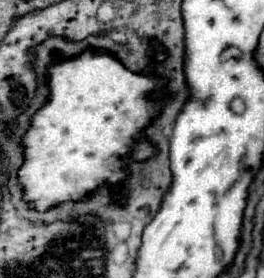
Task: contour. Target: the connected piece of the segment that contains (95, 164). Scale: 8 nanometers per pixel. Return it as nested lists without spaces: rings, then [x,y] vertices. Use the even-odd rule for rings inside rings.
[[[86,50],[74,60],[52,64],[50,100],[34,114],[30,130],[24,136],[26,156],[24,166],[18,170],[18,180],[24,186],[24,198],[32,202],[36,210],[48,210],[54,204],[78,200],[104,182],[118,184],[120,180],[124,180],[122,168],[126,166],[126,152],[130,152],[132,160],[146,160],[154,154],[154,146],[142,140],[142,132],[150,124],[150,120],[160,114],[160,90],[164,84],[166,80],[162,78],[126,70],[116,58],[102,50]],[[152,92],[158,92],[156,100],[148,98]]]

